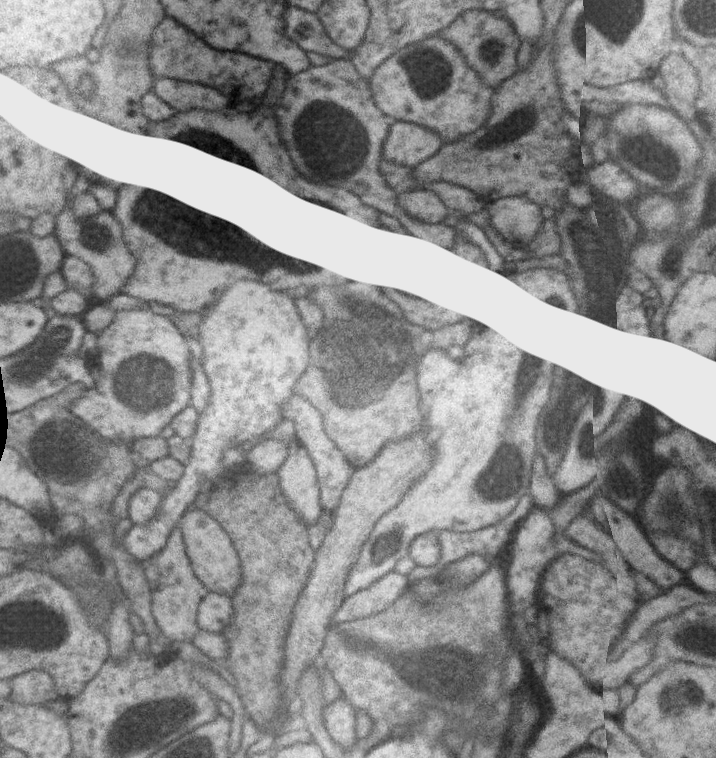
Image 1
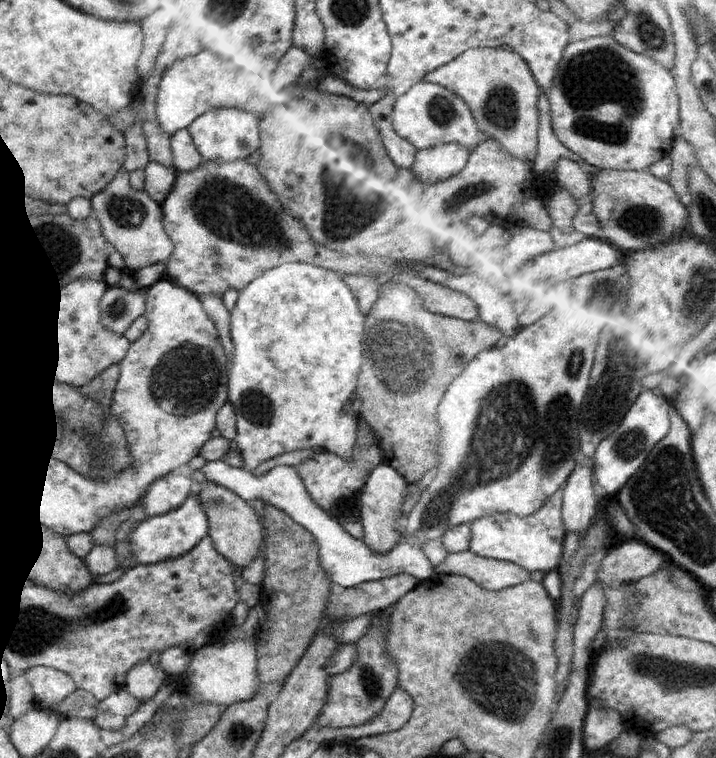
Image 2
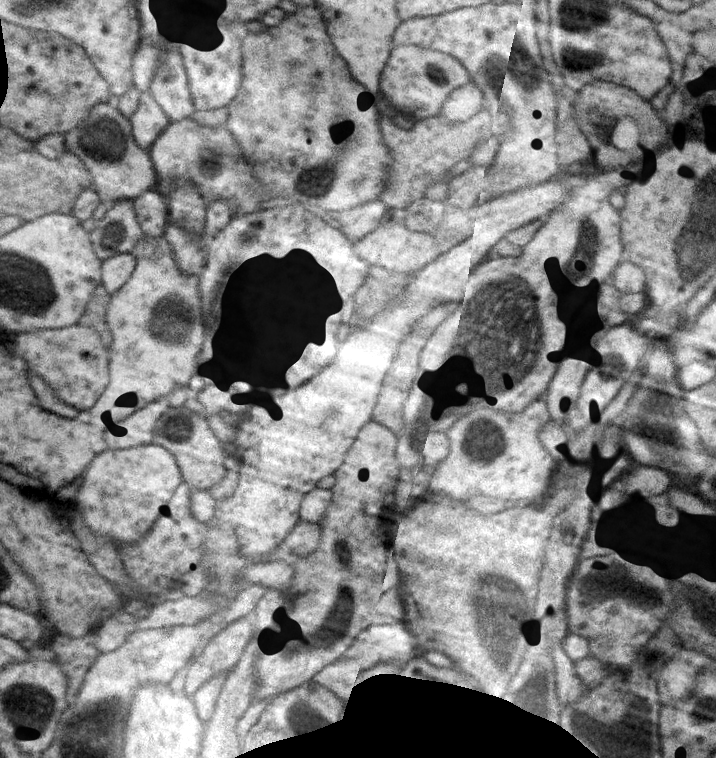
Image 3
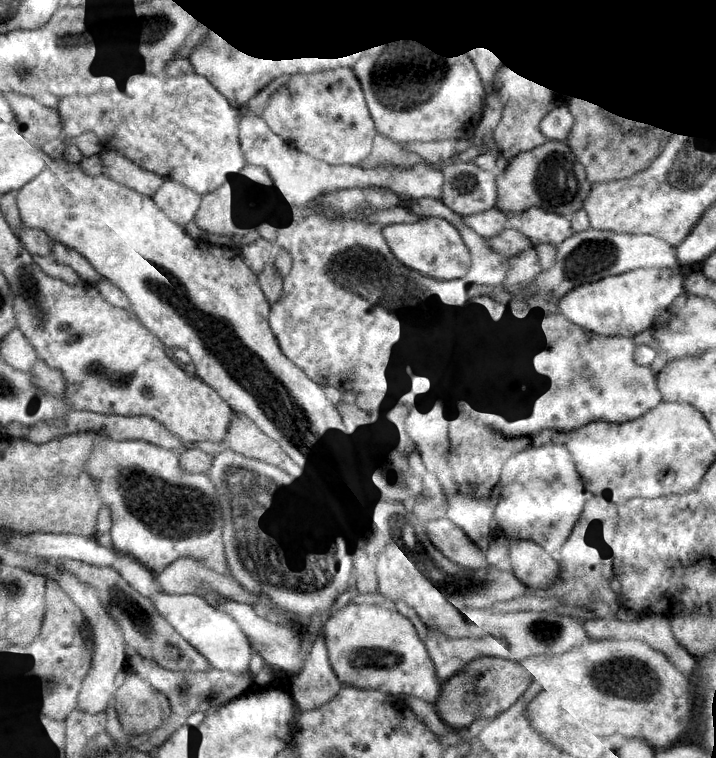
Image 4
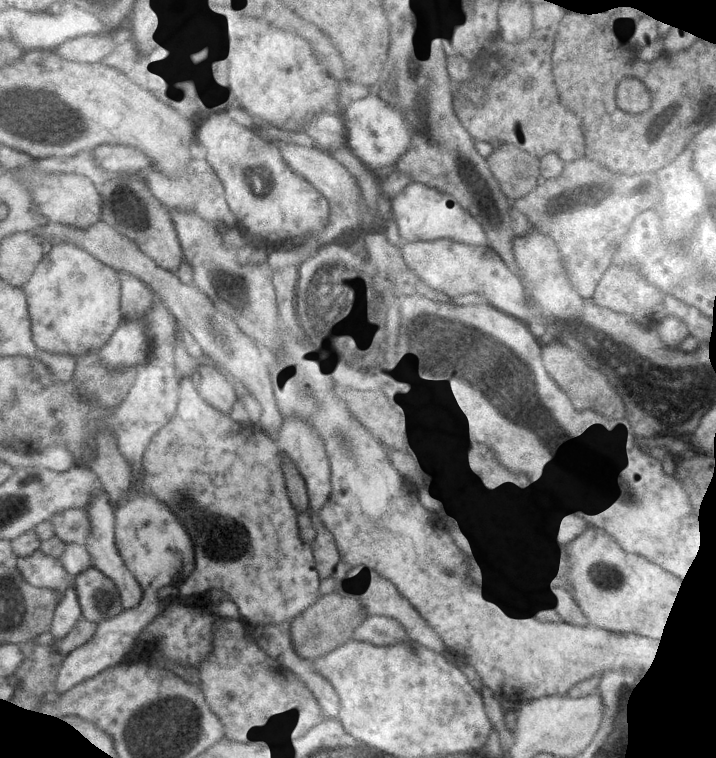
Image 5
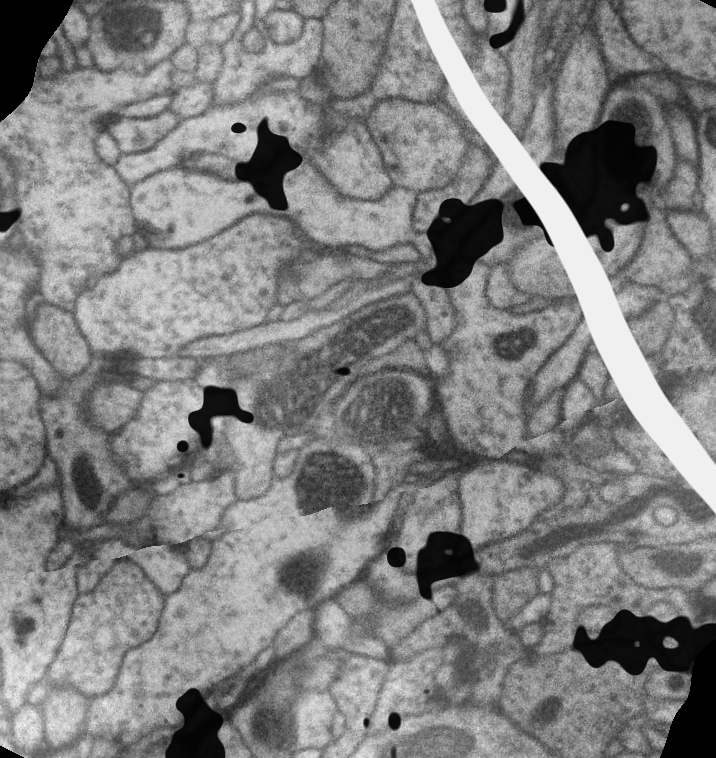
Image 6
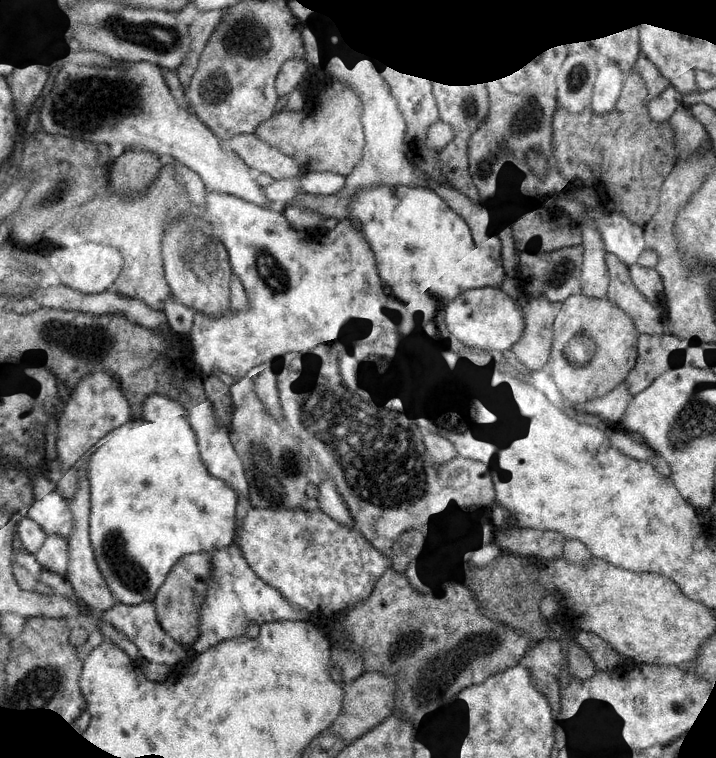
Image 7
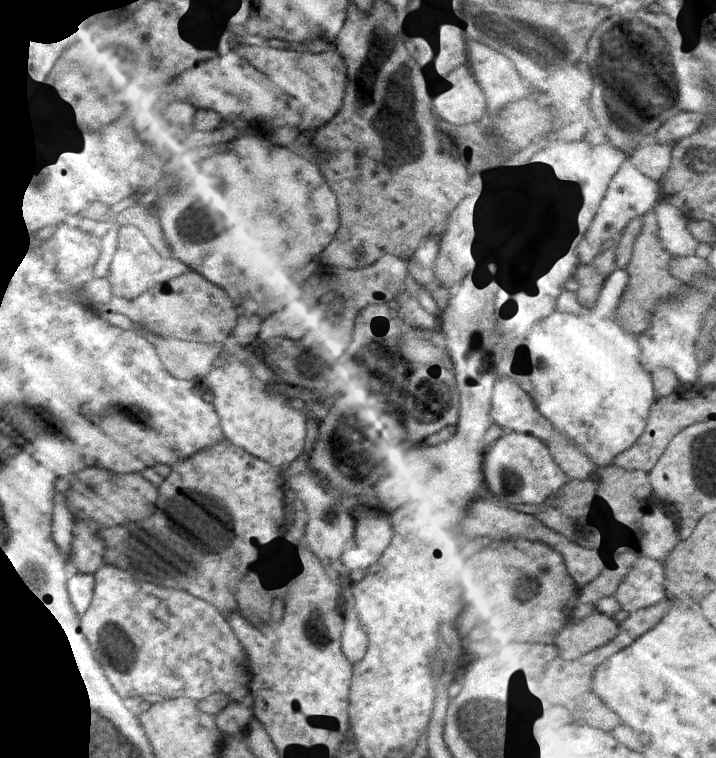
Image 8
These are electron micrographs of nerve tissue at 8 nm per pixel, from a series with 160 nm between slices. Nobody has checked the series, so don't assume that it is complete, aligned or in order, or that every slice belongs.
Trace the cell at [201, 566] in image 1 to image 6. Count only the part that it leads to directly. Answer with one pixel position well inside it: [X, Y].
[55, 332]

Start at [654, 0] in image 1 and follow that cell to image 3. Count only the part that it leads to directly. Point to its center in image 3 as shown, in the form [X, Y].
[594, 38]

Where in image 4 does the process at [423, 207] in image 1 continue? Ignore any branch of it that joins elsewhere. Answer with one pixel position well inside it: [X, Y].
[458, 549]

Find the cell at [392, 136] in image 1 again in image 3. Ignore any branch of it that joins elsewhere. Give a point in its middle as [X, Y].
[465, 102]

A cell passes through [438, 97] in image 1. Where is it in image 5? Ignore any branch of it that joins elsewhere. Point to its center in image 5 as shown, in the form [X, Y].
[74, 298]

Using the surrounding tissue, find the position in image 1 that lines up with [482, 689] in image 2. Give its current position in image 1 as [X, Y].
[443, 692]

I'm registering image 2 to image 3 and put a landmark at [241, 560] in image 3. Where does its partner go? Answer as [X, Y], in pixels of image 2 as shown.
[260, 616]

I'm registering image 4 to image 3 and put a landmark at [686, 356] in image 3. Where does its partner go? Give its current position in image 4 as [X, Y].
[222, 732]

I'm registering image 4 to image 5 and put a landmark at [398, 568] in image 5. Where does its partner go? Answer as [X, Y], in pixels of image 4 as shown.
[186, 256]

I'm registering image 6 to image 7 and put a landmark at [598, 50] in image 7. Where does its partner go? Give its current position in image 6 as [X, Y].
[682, 694]

